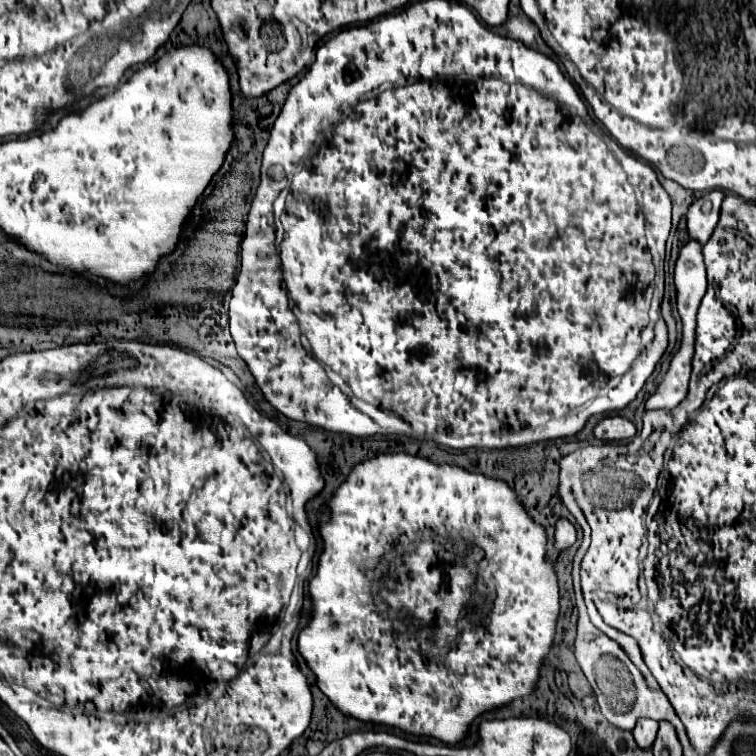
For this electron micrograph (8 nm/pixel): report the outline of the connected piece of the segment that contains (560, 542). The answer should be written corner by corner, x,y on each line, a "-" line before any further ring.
559,520
557,522
557,530
555,530
555,548
565,550
571,544
575,544
577,538
577,530
569,520

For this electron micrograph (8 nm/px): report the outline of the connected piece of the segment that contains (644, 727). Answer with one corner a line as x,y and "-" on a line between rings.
641,718
641,720
637,722
635,730
633,730
633,738
635,738
637,746
649,750
649,748
653,746
655,736
657,736
657,728
659,728
659,726
657,726
655,720
645,720
645,718

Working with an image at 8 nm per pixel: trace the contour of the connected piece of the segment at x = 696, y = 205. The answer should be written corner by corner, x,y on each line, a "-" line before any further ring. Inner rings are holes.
713,190
703,194
699,200
695,200
687,210
687,234
693,240
699,240
705,244
709,236
713,234
717,220
719,220
719,208
723,202
723,192

